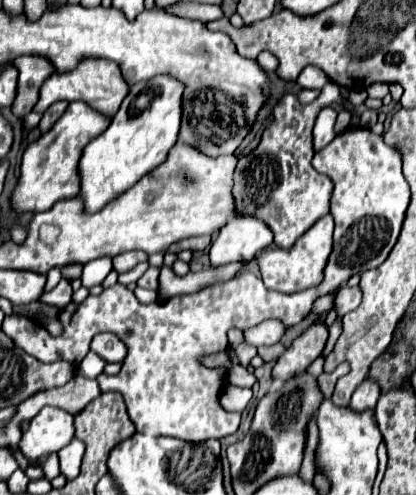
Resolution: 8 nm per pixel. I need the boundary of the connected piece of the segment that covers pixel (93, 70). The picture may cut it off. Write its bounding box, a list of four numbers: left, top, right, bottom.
[33,59,129,117]

